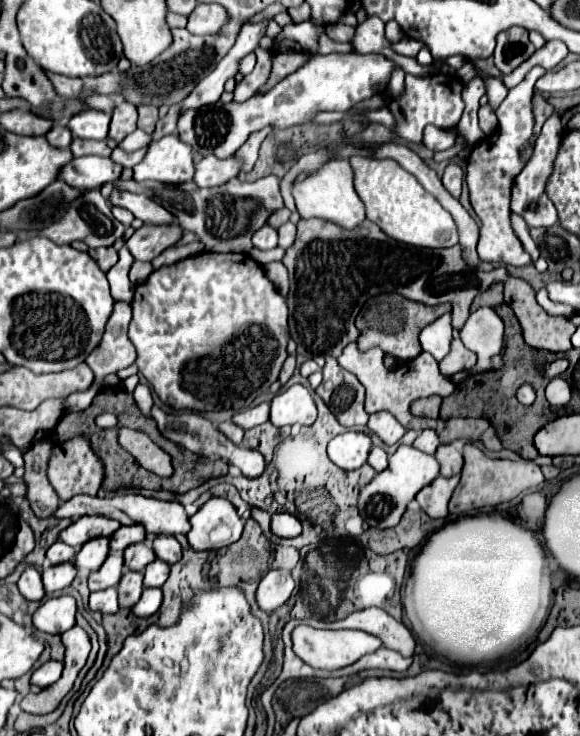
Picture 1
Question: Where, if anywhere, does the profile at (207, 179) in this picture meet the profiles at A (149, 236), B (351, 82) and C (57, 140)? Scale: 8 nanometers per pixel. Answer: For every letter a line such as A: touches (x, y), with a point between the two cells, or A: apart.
A: apart
B: touches (216, 156)
C: apart

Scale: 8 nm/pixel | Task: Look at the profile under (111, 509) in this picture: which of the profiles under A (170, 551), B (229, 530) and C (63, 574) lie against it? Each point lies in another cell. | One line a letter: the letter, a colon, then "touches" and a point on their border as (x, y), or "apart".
A: touches (166, 534)
B: touches (189, 526)
C: apart

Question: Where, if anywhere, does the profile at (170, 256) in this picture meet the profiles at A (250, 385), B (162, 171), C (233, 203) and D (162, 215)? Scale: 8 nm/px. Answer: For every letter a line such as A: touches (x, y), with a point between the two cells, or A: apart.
A: touches (178, 260)
B: apart
C: touches (201, 243)
D: apart

